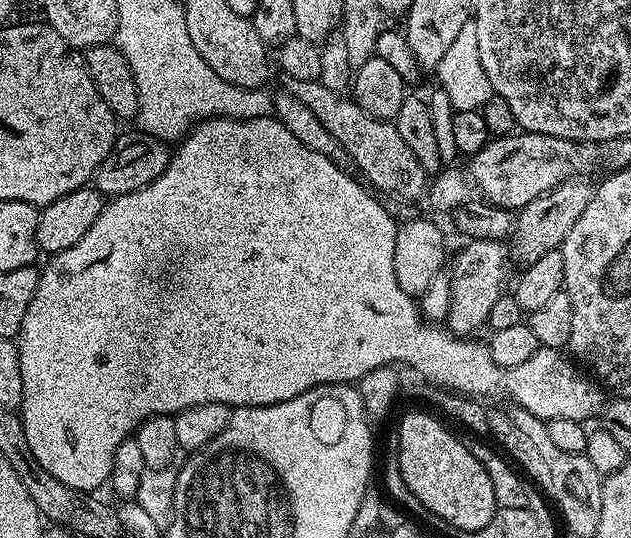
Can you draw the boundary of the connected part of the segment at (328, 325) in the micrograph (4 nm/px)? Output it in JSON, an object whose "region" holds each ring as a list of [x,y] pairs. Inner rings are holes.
{"region":[[[275,116],[259,117],[258,119],[250,119],[249,121],[233,121],[231,117],[214,117],[200,122],[199,125],[195,126],[175,146],[174,152],[168,158],[166,171],[162,171],[162,175],[158,175],[158,179],[154,179],[154,183],[150,183],[133,193],[111,198],[105,204],[102,215],[98,215],[94,227],[90,227],[90,231],[86,231],[86,235],[82,235],[82,239],[78,239],[78,243],[74,243],[74,247],[66,247],[66,251],[51,254],[47,258],[48,266],[42,269],[40,273],[40,282],[34,291],[34,299],[30,299],[30,303],[26,307],[26,315],[22,319],[22,327],[18,334],[20,366],[22,367],[22,399],[24,400],[19,407],[19,412],[24,418],[26,440],[30,443],[30,451],[34,451],[34,459],[38,459],[40,466],[46,471],[50,471],[50,475],[54,475],[54,479],[62,479],[62,483],[66,483],[66,487],[96,491],[96,488],[100,484],[103,483],[104,485],[109,480],[111,464],[114,463],[114,451],[118,451],[120,444],[129,440],[148,417],[162,416],[164,414],[175,415],[184,409],[189,409],[202,403],[222,403],[229,407],[282,403],[286,399],[294,399],[298,395],[302,395],[319,385],[342,385],[359,382],[362,375],[366,375],[383,365],[396,367],[399,361],[404,365],[409,365],[412,369],[417,369],[424,376],[421,378],[427,384],[439,386],[444,390],[451,390],[455,394],[465,394],[475,399],[509,397],[510,400],[516,401],[512,403],[515,403],[519,408],[530,411],[530,415],[538,415],[538,419],[546,422],[553,421],[554,419],[574,419],[575,421],[588,423],[591,422],[590,419],[595,413],[597,416],[603,410],[606,404],[605,390],[591,376],[585,375],[583,377],[579,373],[581,370],[561,350],[541,347],[536,350],[534,355],[530,355],[530,359],[526,359],[526,363],[518,363],[518,367],[514,367],[513,369],[504,369],[498,363],[494,363],[494,355],[490,355],[487,344],[483,340],[476,341],[480,339],[457,337],[456,334],[450,332],[443,324],[425,320],[425,317],[421,313],[421,306],[406,291],[402,291],[402,287],[398,287],[398,275],[394,275],[394,243],[396,242],[396,230],[398,228],[397,218],[395,216],[392,218],[388,214],[387,207],[379,201],[381,198],[375,192],[369,191],[359,180],[356,182],[350,174],[351,172],[348,169],[340,169],[330,159],[326,159],[326,155],[318,155],[318,151],[310,151],[310,147],[298,143],[298,139],[294,139],[294,135],[290,135],[290,131],[286,131],[286,127],[282,122],[276,120]]]}

